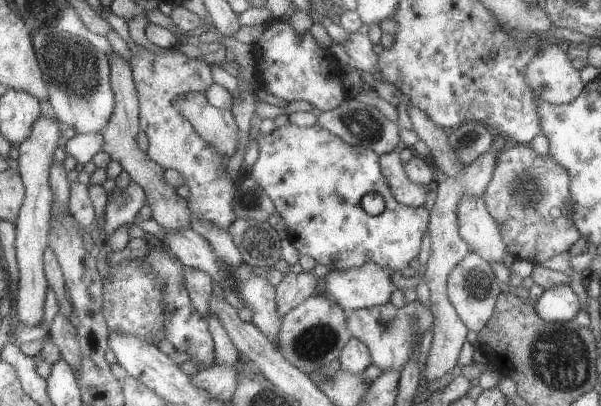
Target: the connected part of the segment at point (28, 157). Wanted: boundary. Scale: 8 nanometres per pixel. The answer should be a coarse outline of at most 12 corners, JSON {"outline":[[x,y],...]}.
{"outline":[[41,115],[19,149],[26,198],[17,222],[16,309],[45,315],[59,119]]}

